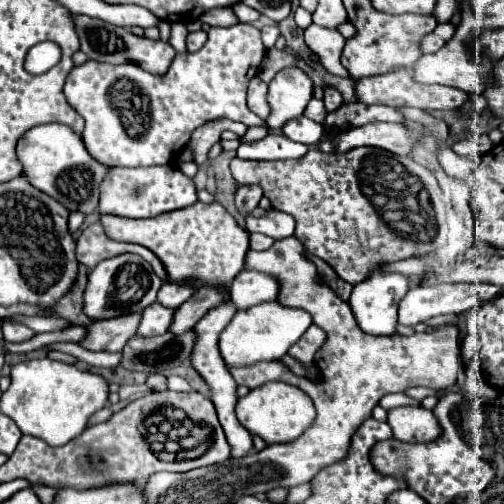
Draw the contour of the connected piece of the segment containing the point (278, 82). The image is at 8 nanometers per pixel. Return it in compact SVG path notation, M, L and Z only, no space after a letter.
M298 68L280 70L268 84L270 128L282 128L288 120L302 116L306 104L312 100L312 80Z

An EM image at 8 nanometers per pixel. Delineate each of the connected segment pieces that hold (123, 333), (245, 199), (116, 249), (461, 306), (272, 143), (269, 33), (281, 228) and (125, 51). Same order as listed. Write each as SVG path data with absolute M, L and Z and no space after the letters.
M142 312L126 314L110 320L98 320L88 326L88 338L80 344L86 350L106 350L106 352L120 352L130 336L136 334L138 324L142 320Z
M238 186L234 204L236 204L238 212L246 218L246 216L258 206L260 198L262 198L262 190L260 190L260 186Z
M96 222L96 224L90 224L88 228L82 230L80 238L76 240L76 260L80 264L84 264L86 268L94 268L98 262L110 258L110 256L118 256L118 254L124 254L124 252L132 252L132 254L138 254L142 256L146 262L152 264L154 272L162 278L162 280L168 280L166 278L166 270L162 266L162 262L158 262L158 258L146 250L144 246L138 246L138 244L128 244L128 242L116 242L116 240L110 240L106 236L106 232L102 230L102 224Z
M436 284L436 286L416 286L410 288L406 292L406 296L400 302L398 308L398 322L404 326L416 326L426 318L438 316L438 314L460 314L460 312L468 312L472 308L478 308L482 304L486 304L488 300L496 298L502 292L500 286L494 284Z
M268 134L254 144L240 144L238 158L246 160L282 160L282 158L302 158L308 152L306 144L296 144L286 136Z
M276 25L266 26L261 30L261 38L267 49L270 49L275 45L278 36L280 36L280 30L278 30L278 26Z
M270 210L268 214L264 214L262 218L254 218L254 216L248 216L246 218L246 226L250 233L262 233L274 240L280 240L280 238L288 238L292 236L295 231L295 220L286 214L278 210Z
M74 16L76 22L76 32L80 36L80 44L82 44L82 52L96 62L108 62L108 64L138 64L140 68L144 68L150 74L166 74L170 68L172 58L176 56L174 48L168 42L162 40L150 40L146 36L134 36L132 32L126 32L124 28L112 26L108 22L102 22L98 18L90 18L90 16Z

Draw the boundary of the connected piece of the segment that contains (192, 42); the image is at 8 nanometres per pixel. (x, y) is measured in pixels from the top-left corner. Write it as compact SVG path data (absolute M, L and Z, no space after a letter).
M198 30L198 32L190 32L186 38L186 50L188 52L198 52L206 42L206 32Z

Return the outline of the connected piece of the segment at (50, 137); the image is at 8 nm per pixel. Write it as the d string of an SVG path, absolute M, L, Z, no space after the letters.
M50 122L30 128L18 140L18 158L24 166L24 174L28 176L28 180L38 190L62 202L68 210L80 210L84 214L90 214L98 208L98 188L110 168L100 164L86 152L82 136L76 134L70 126Z

